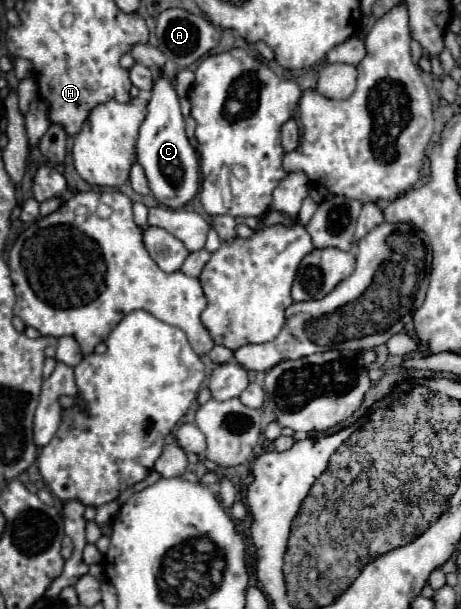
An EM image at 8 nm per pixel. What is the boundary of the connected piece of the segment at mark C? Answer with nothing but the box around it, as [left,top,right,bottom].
[137,72,199,208]

